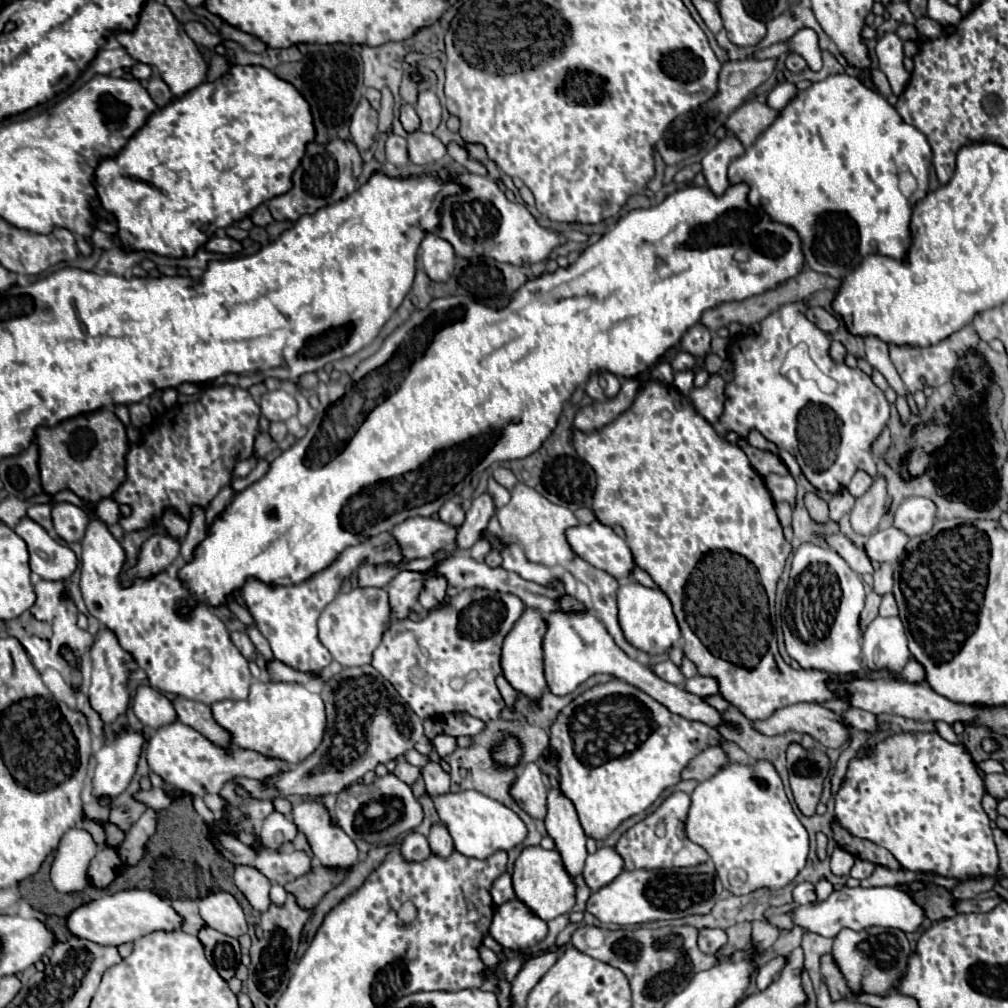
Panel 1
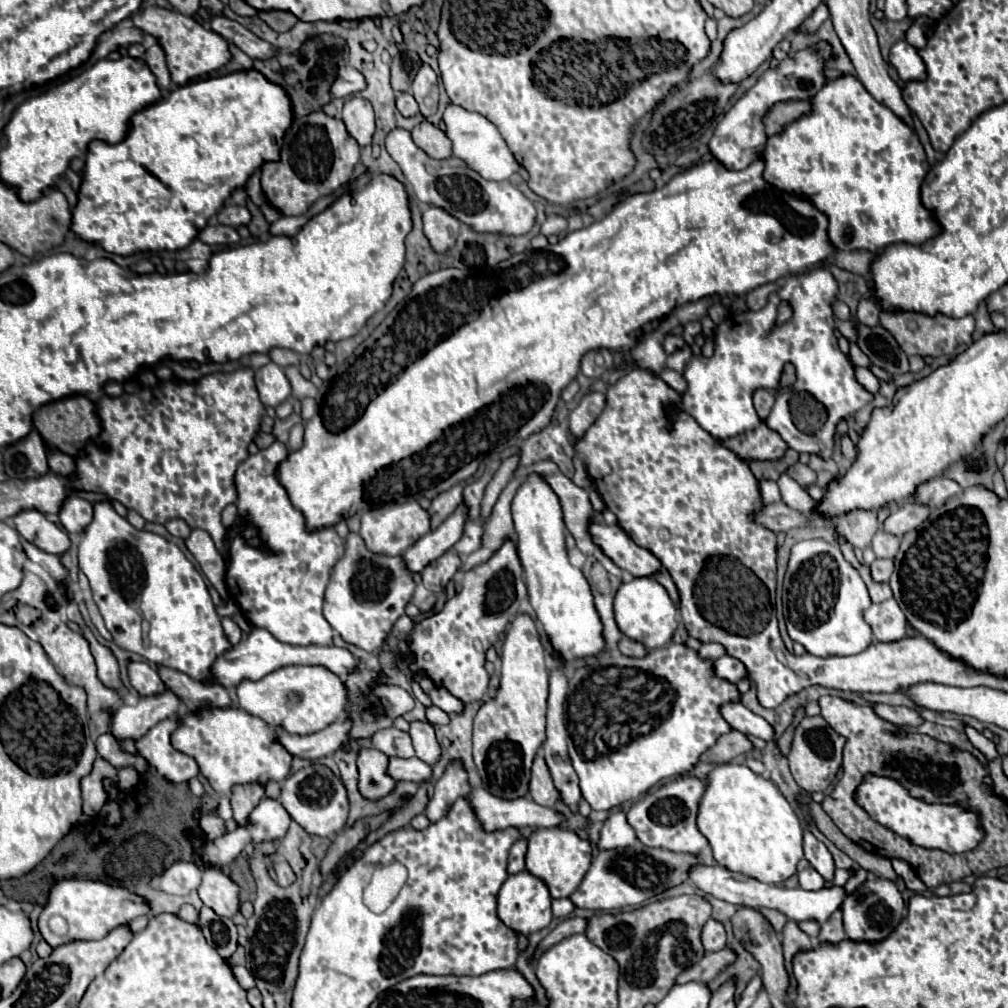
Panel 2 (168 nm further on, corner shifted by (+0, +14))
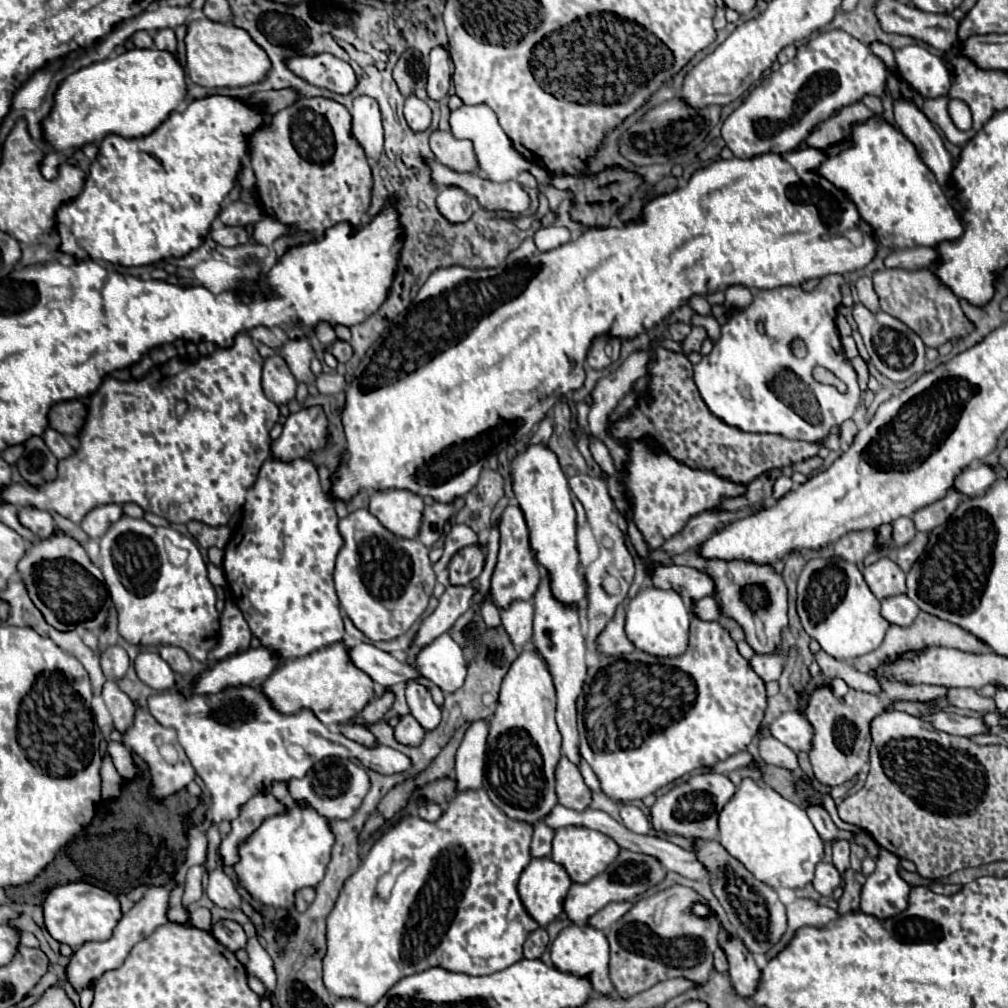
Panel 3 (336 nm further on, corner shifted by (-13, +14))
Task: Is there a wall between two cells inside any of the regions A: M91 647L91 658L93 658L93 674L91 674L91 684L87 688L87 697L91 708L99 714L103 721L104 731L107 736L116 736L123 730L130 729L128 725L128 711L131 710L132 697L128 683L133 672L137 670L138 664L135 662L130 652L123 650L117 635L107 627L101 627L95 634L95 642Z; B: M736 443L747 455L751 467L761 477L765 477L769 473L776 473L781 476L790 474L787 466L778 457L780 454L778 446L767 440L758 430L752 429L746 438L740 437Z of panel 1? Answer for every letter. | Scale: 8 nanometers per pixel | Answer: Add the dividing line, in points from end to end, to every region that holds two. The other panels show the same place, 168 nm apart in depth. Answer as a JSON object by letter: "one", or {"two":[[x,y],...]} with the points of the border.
{"A":"one","B":{"two":[[746,438],[754,447],[771,451],[777,455]]}}

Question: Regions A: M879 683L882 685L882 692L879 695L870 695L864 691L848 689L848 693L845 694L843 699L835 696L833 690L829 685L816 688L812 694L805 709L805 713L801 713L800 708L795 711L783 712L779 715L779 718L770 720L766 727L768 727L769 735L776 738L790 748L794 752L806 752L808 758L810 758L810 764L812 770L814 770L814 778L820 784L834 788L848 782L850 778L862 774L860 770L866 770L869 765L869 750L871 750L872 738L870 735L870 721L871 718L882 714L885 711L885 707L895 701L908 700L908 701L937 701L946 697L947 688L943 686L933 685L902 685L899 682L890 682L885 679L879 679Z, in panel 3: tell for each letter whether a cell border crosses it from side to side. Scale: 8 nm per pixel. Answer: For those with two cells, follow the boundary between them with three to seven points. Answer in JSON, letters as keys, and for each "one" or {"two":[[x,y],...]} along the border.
{"A":{"two":[[805,713],[804,717],[812,731],[808,752]]}}

